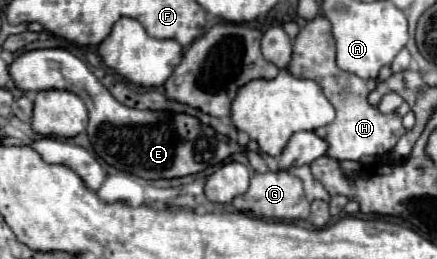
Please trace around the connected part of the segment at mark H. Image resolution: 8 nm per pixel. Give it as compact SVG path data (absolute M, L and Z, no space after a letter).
M317 16L307 22L307 26L293 40L293 58L289 62L289 70L299 74L301 78L315 80L329 102L335 108L335 120L321 130L315 130L317 136L325 138L329 150L327 156L335 160L359 160L363 156L381 156L389 152L397 140L405 134L401 118L397 114L381 114L375 106L367 102L369 92L377 86L375 80L363 80L351 72L343 72L335 64L335 42L331 24L327 18Z

